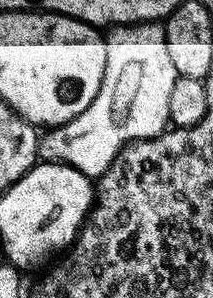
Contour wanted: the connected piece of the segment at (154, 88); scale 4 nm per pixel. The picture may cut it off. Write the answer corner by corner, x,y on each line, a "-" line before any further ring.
161,24
127,25
111,33
106,37
104,79
96,99
76,119
49,128
38,142
43,162
73,165
91,179
108,171
118,152
130,142
166,132
170,125
168,95
172,95
172,83
179,77
176,67
172,67
166,30

